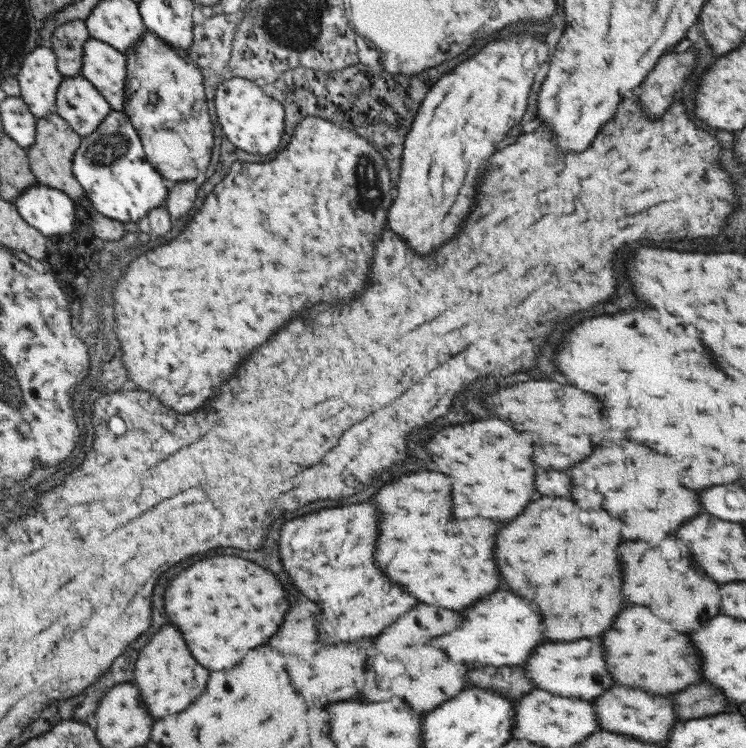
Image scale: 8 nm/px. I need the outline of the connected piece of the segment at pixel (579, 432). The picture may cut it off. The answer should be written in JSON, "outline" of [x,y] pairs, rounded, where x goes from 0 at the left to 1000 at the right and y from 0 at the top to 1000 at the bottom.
{"outline":[[[694,511],[660,527],[651,535],[651,543],[662,553],[684,559],[694,578],[710,575],[721,580],[724,591],[718,594],[724,599],[716,607],[716,618],[732,626],[761,626],[772,618],[780,618],[799,599],[794,580],[810,575],[804,535],[791,524],[756,513],[745,513],[743,519],[740,511]]]}

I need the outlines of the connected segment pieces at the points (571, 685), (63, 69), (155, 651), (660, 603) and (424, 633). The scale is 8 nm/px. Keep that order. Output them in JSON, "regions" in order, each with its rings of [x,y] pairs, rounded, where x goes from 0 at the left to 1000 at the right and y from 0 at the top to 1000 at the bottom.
{"regions":[[[[791,853],[769,856],[769,858],[745,858],[727,861],[721,872],[701,886],[705,905],[713,908],[716,920],[756,932],[772,932],[779,936],[795,937],[810,922],[820,918],[820,906],[812,896],[810,864],[804,858],[794,858]]],[[[111,27],[94,28],[75,35],[67,51],[67,64],[76,75],[75,88],[86,103],[109,99],[110,75],[113,75],[110,64],[122,49]]],[[[223,837],[188,869],[188,880],[182,885],[182,898],[180,898],[180,906],[182,906],[180,912],[185,914],[193,939],[201,939],[196,941],[198,952],[204,957],[220,960],[225,955],[239,955],[249,949],[273,925],[279,901],[282,898],[260,882],[257,872],[247,861],[244,845],[239,845],[239,840],[233,837]]],[[[855,719],[850,727],[842,730],[845,735],[853,735],[853,738],[836,738],[836,735],[831,738],[834,754],[836,754],[834,794],[839,797],[842,805],[877,813],[879,824],[898,829],[898,834],[903,834],[909,842],[936,842],[946,837],[952,832],[952,821],[965,821],[965,781],[954,778],[952,769],[933,759],[920,727],[909,725],[906,741],[912,746],[906,743],[901,749],[890,749],[885,738],[879,738],[882,733],[877,730],[879,725]]],[[[560,807],[544,824],[519,837],[511,845],[512,850],[507,850],[504,869],[509,872],[509,877],[517,877],[520,890],[501,888],[501,882],[493,882],[499,889],[493,890],[496,898],[491,898],[491,922],[485,925],[483,936],[517,939],[525,932],[539,932],[551,947],[574,952],[629,920],[625,901],[635,890],[610,886],[590,865],[579,861],[582,853],[591,853],[611,840],[619,840],[619,832],[622,826],[614,818],[582,813],[576,807]]]]}

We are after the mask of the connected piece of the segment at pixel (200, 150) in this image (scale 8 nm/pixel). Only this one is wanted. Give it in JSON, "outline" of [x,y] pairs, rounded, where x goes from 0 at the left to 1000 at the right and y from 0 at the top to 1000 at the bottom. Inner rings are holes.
{"outline":[[[197,39],[166,76],[166,150],[188,183],[196,213],[223,241],[260,241],[279,225],[287,198],[287,167],[279,151],[272,99],[265,86],[253,70],[223,59]]]}

